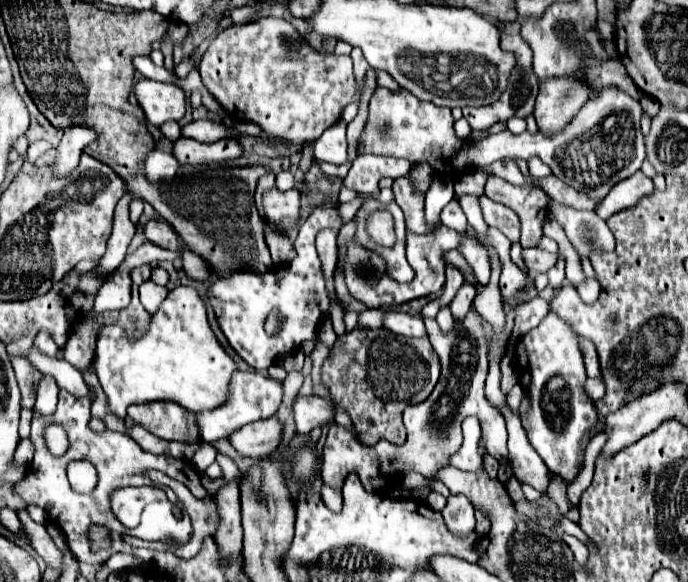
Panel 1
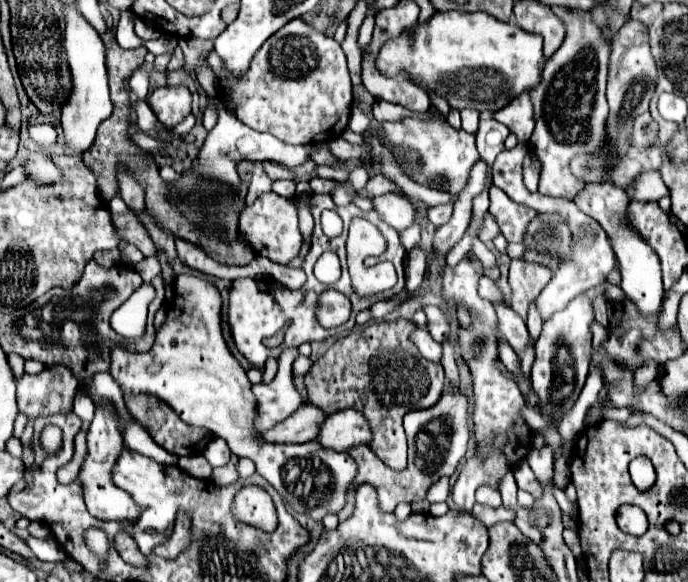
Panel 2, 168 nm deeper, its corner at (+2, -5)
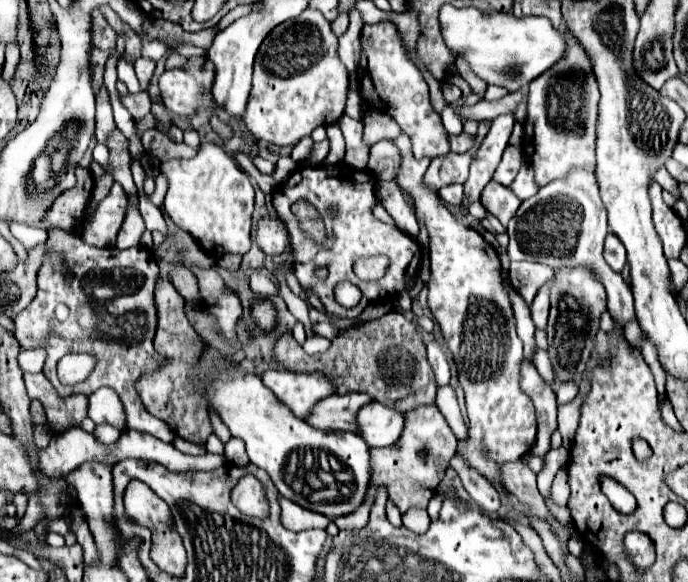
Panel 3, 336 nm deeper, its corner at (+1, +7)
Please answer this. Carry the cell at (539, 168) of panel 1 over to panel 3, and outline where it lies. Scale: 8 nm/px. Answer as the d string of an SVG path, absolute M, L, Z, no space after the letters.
M525 164L521 170L519 170L519 174L517 174L517 178L513 180L513 184L509 186L521 200L525 200L525 198L531 198L533 194L537 194L537 186L535 186L535 182L533 182L533 168L529 166L529 164Z

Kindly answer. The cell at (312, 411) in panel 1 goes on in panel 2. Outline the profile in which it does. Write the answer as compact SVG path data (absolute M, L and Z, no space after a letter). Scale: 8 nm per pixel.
M340 410L328 414L318 430L316 442L324 448L344 452L350 446L366 444L370 440L370 426L366 418L356 410Z

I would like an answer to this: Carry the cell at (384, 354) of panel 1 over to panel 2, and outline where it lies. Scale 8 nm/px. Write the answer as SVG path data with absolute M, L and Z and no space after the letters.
M400 318L352 330L348 336L336 340L306 374L308 400L326 414L346 408L362 412L372 428L372 440L368 446L394 470L406 468L406 434L402 428L402 416L410 410L434 406L444 390L442 364L424 360L418 348L410 342L410 332L414 328L414 324Z

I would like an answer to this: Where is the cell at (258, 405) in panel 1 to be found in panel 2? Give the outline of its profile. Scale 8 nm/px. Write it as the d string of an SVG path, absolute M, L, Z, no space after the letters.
M288 350L280 356L280 368L270 384L254 384L256 396L256 430L264 432L288 418L300 404L302 398L292 384L292 362L298 350Z

